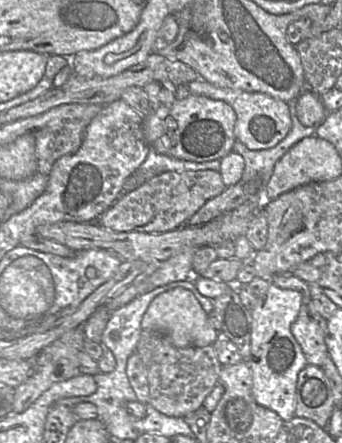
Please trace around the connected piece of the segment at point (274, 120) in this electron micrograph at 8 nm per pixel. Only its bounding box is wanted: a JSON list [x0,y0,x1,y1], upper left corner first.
[176,80,292,150]

